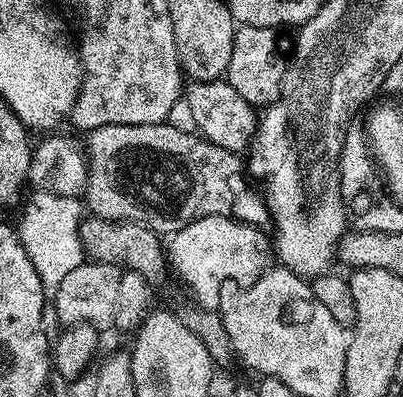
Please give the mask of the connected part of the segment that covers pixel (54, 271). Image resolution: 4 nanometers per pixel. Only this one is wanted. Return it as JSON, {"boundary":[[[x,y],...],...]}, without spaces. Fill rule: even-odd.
{"boundary":[[[35,189],[29,196],[28,200],[25,199],[26,206],[20,218],[20,226],[18,225],[20,242],[30,257],[38,278],[42,280],[45,291],[55,292],[67,273],[74,272],[85,259],[79,236],[84,206],[77,197],[58,196],[57,193],[45,190]]]}

